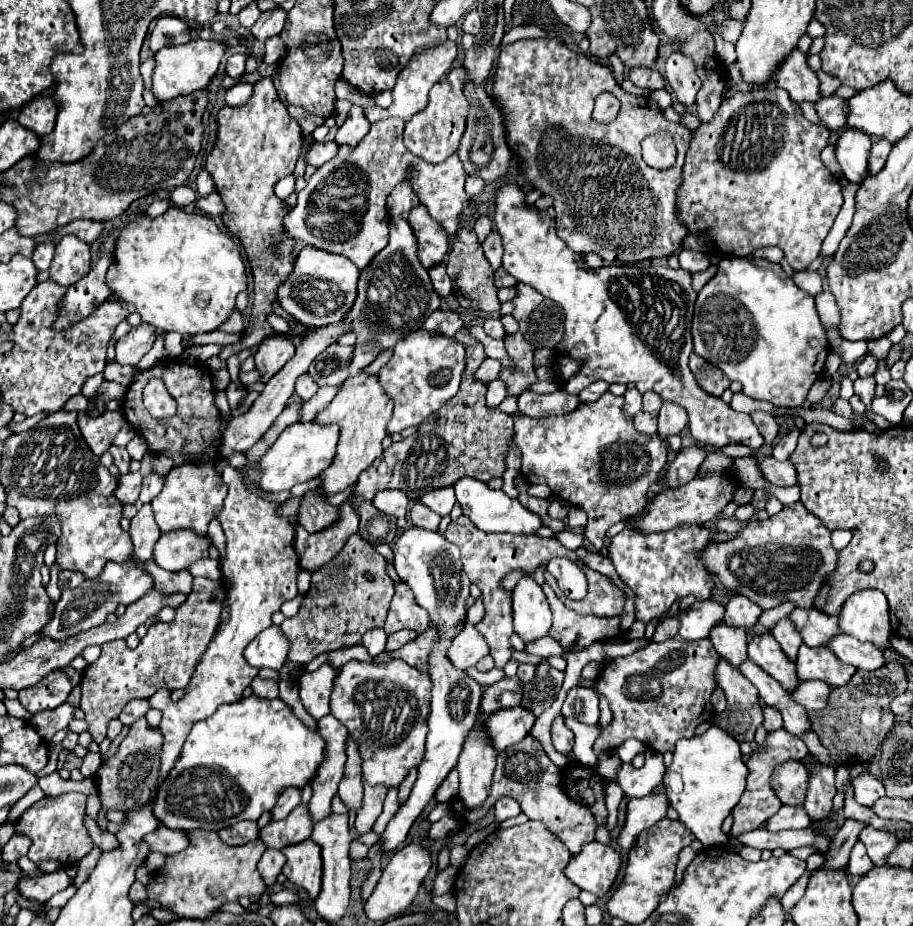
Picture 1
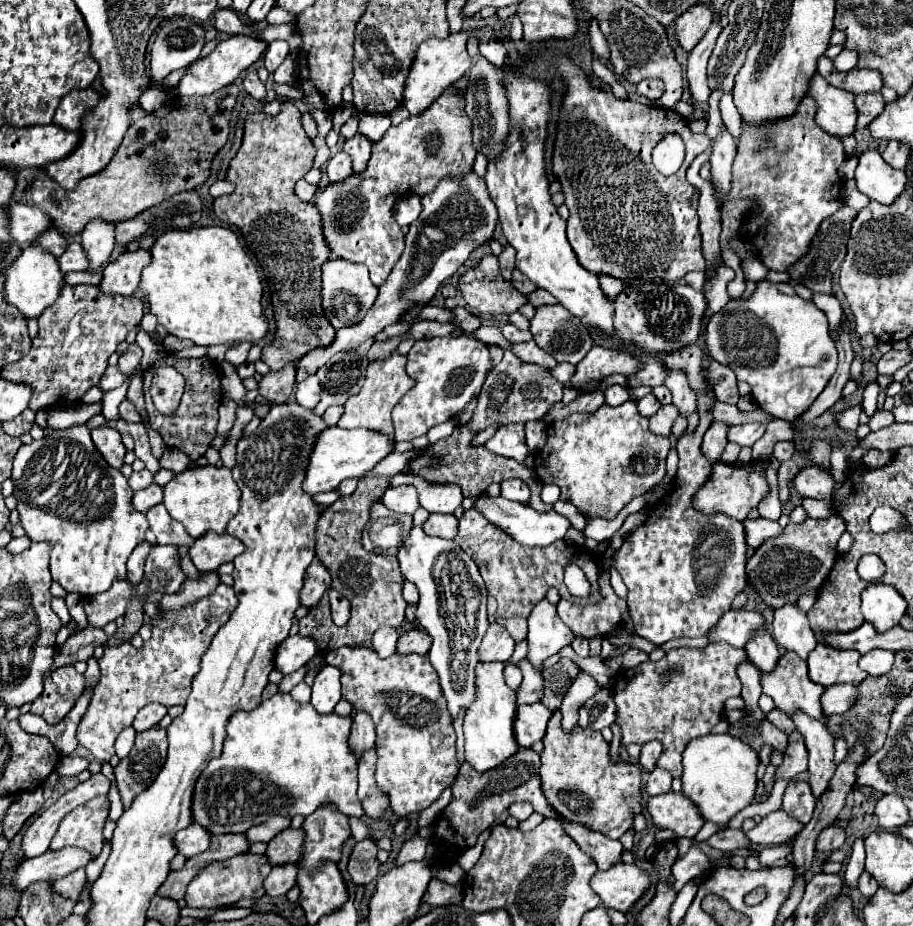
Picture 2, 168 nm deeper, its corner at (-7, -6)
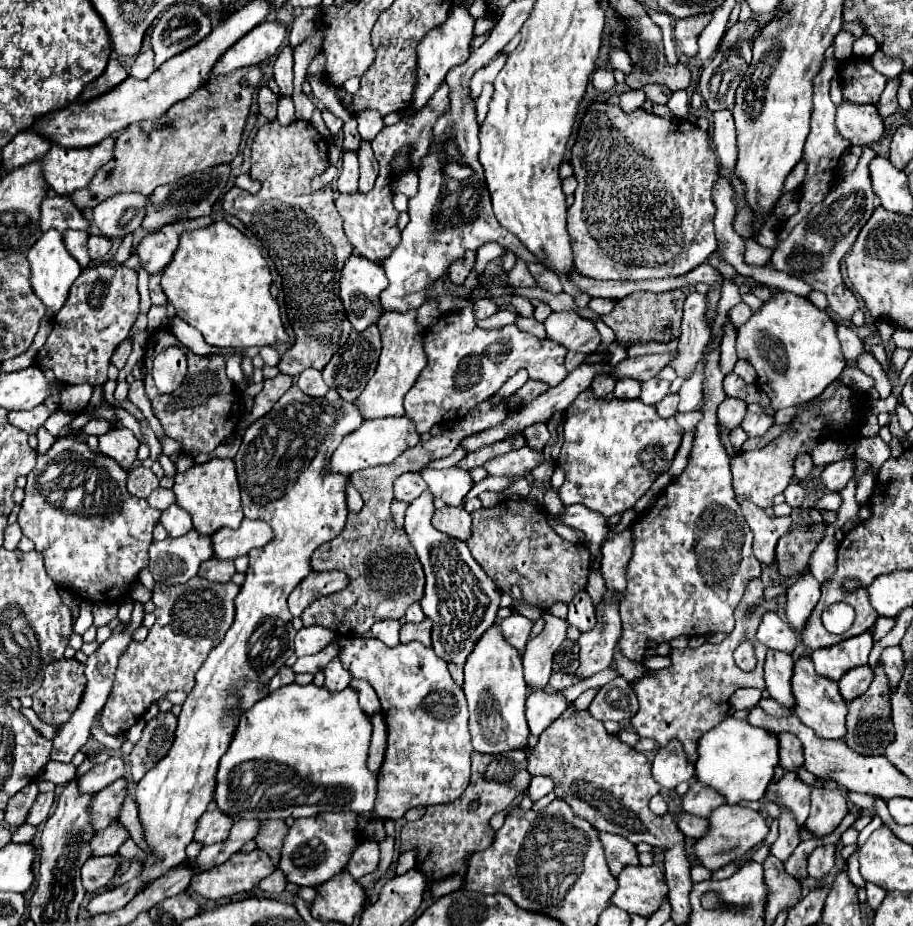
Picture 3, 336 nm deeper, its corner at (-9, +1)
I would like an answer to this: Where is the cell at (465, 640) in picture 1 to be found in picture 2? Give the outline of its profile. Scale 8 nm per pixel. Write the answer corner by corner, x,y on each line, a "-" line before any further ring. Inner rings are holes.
492,623
488,627
488,633
484,635
484,641
480,643
478,661
482,661
482,663
492,663
492,661
506,663
514,651
514,647
516,647
516,643
508,633
504,633
504,627

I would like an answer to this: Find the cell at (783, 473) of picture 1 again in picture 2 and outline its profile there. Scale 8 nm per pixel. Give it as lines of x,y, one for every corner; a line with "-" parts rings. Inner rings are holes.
804,467
792,481
792,489
802,497
812,499
830,499
834,481
832,477
820,467

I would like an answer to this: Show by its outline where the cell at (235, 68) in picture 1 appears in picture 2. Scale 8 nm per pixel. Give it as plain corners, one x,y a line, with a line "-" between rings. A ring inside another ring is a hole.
250,69
250,71
244,75
242,85
244,85
246,93
250,93
254,99
264,101
264,97
266,97
266,89
264,89
264,83
258,79
258,75
256,75
254,69

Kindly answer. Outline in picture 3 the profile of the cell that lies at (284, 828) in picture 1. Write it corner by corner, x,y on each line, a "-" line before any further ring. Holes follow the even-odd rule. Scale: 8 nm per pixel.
262,822
260,830
254,838
256,848
266,850
266,854
272,858
274,864
280,860
280,850
282,850
286,832
288,832
288,826
284,822

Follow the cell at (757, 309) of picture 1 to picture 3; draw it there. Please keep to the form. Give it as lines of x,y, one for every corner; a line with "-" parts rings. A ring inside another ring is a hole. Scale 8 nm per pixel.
778,292
740,330
738,358
748,360
758,372
758,386
768,394
774,410
818,398
826,386
840,378
846,360
832,318
802,296

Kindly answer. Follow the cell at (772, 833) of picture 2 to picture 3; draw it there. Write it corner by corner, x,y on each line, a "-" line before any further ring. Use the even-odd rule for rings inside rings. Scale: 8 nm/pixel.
736,804
736,808
732,806
720,806
716,808
710,816
708,816
708,832
694,842
692,854
694,858
708,870
718,870
728,866
730,862
734,862
736,858
742,858
752,846
756,846
758,842
762,842
768,834
768,826
766,820
760,812
752,810
752,808
742,808

